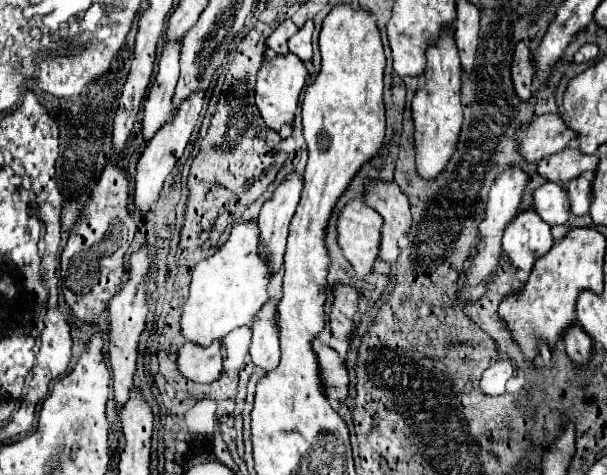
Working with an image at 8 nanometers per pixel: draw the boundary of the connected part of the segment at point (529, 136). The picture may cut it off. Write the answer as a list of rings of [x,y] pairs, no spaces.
[[[546,113],[540,117],[534,117],[528,129],[520,131],[520,147],[518,151],[528,159],[530,163],[538,163],[540,159],[558,153],[568,147],[572,139],[576,139],[578,133],[570,129],[562,115],[558,113]]]

